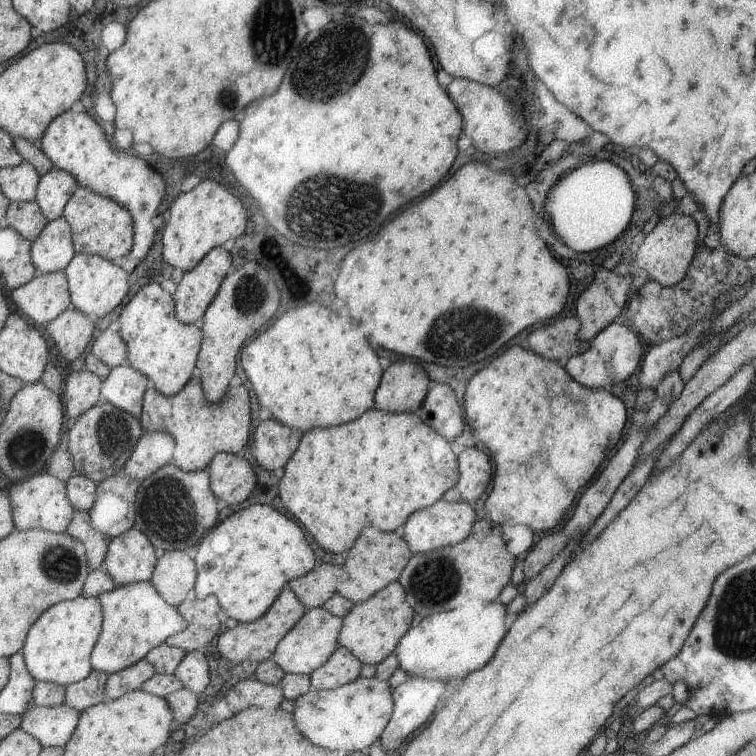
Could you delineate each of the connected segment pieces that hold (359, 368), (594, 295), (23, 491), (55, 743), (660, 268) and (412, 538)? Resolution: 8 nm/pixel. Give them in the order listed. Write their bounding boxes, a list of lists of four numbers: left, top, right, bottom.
[[239,304,382,433],[575,268,632,341],[4,470,74,533],[19,705,79,747],[633,212,698,287],[402,499,475,555]]

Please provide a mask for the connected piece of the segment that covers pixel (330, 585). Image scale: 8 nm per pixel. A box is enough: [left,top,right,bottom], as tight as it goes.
[285,563,345,610]

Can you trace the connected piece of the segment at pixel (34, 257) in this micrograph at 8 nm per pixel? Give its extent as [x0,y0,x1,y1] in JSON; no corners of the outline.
[30,216,75,274]

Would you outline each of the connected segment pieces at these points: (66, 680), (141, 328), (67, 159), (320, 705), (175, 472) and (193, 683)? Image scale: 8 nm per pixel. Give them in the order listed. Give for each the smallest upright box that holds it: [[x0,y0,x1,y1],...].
[[22,597,102,686],[117,283,202,396],[37,109,165,274],[293,677,392,751],[132,464,218,553],[172,650,209,695]]

